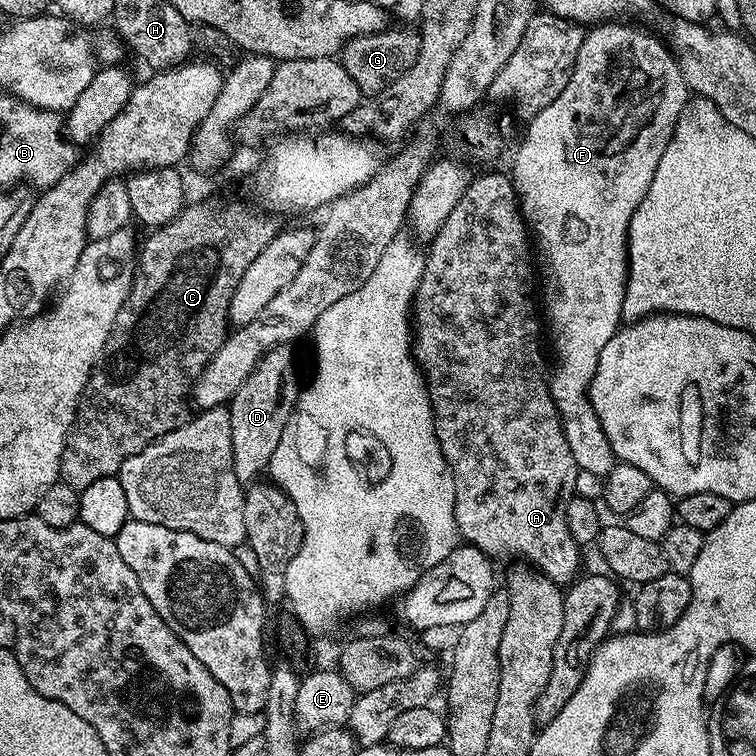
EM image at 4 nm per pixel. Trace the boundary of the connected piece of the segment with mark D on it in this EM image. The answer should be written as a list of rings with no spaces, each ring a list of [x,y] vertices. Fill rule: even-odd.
[[[285,346],[267,352],[250,378],[246,378],[242,390],[238,390],[227,405],[232,431],[232,469],[238,482],[245,486],[251,485],[259,477],[256,476],[259,472],[268,472],[268,463],[274,450],[278,450],[282,430],[286,430],[286,422],[300,400],[302,380],[300,384],[292,351],[291,347]]]

